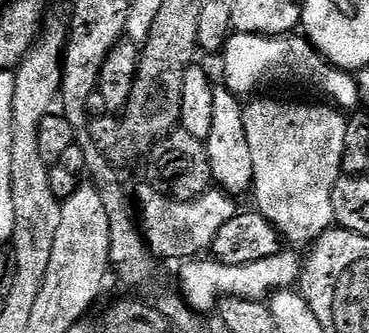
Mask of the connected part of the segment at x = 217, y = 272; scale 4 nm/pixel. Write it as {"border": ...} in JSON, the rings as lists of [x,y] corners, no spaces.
{"border":[[[282,249],[272,257],[265,260],[254,261],[252,264],[242,264],[237,267],[224,265],[204,257],[199,261],[188,261],[183,264],[180,271],[180,284],[178,290],[188,302],[189,307],[201,313],[210,312],[221,299],[228,296],[253,300],[263,300],[273,293],[297,286],[302,270],[301,256],[296,256],[292,249]]]}

